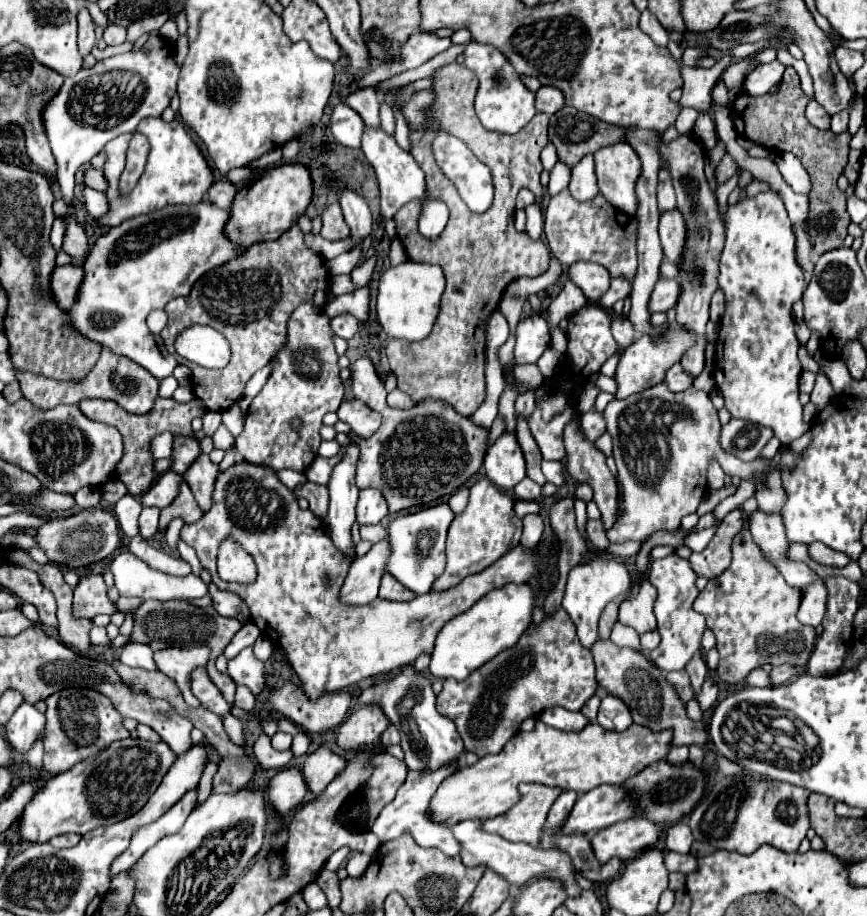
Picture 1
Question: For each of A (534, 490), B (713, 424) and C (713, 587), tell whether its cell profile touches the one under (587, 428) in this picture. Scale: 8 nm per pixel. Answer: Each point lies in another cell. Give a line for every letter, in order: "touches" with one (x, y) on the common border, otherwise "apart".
A: apart
B: touches (604, 421)
C: apart

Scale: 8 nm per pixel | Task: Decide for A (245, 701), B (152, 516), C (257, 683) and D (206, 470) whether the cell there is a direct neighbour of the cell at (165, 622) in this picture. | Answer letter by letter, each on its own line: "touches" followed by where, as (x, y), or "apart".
A: touches (235, 695)
B: apart
C: touches (232, 678)
D: apart

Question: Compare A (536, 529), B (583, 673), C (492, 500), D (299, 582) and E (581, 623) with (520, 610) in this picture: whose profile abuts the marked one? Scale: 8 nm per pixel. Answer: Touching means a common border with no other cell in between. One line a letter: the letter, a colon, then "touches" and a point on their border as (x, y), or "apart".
A: apart
B: touches (489, 660)
C: apart
D: touches (471, 606)
E: apart

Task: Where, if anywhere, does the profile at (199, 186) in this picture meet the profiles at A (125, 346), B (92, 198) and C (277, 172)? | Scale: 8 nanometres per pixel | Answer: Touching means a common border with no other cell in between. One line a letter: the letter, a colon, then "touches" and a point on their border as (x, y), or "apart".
A: touches (156, 209)
B: touches (107, 205)
C: apart

